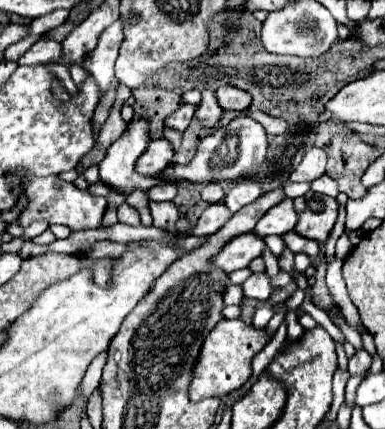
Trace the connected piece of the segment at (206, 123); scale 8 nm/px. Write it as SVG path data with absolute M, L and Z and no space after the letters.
M204 90L202 92L202 102L198 104L198 110L196 110L196 118L200 122L202 128L216 128L218 122L220 122L220 116L222 116L222 110L214 98L214 92L212 90Z

